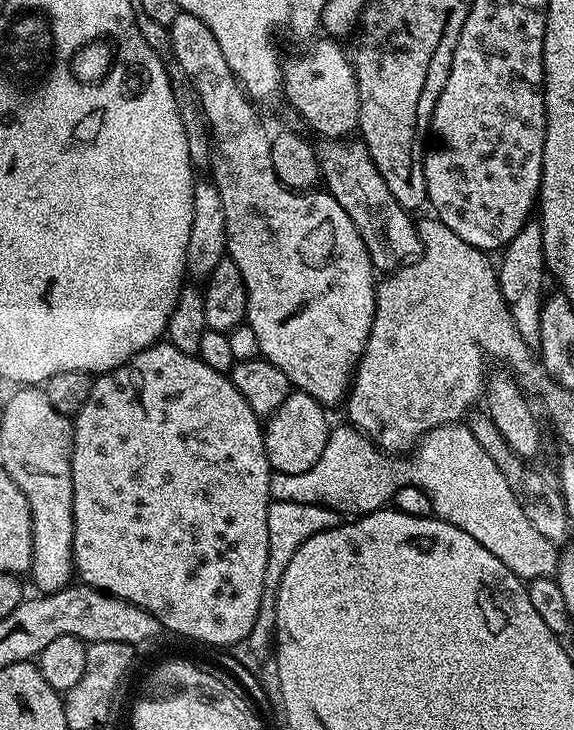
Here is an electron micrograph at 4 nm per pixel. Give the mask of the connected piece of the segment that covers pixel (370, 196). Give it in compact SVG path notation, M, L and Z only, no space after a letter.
M356 138L319 141L316 157L320 159L323 187L350 214L350 222L356 224L358 234L372 259L373 269L387 274L411 264L422 251L417 225L412 224L409 209L404 208L390 194L390 186L382 182L378 166L374 166L368 147Z

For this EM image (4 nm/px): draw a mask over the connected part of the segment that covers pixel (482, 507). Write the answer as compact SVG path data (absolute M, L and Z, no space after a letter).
M347 422L341 424L341 428L333 427L329 431L326 450L322 450L322 458L318 458L310 470L302 470L302 474L273 472L268 491L272 500L312 503L355 518L365 516L368 512L377 512L391 501L402 486L413 484L430 498L436 519L450 522L450 526L458 526L458 530L466 530L470 538L482 542L482 546L486 546L486 550L490 550L490 554L494 554L502 566L509 568L521 580L527 582L543 576L555 577L558 566L557 545L542 538L542 534L530 526L530 518L522 514L522 506L518 506L514 494L510 494L510 486L506 486L506 478L502 478L502 470L490 462L486 450L482 450L482 446L472 440L470 430L463 423L442 424L439 428L433 428L415 445L414 454L405 456L389 454L377 448L359 428L353 428Z

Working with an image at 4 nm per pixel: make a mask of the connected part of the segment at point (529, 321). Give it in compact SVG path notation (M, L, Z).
M529 222L514 234L514 238L502 249L504 256L498 260L498 275L500 289L504 301L508 303L510 314L514 318L514 326L518 326L518 334L534 350L540 346L540 305L546 295L544 276L546 280L546 265L542 250L542 230L539 223Z

